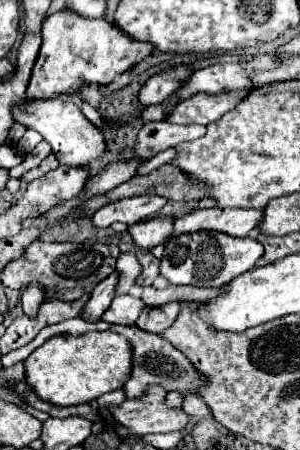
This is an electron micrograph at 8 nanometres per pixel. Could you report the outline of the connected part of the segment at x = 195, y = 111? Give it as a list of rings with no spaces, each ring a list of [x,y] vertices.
[[[241,91],[239,95],[231,95],[229,93],[219,93],[219,95],[195,95],[191,99],[181,101],[175,111],[169,115],[167,121],[171,123],[201,123],[201,125],[209,125],[211,121],[217,121],[219,117],[223,117],[227,111],[235,109],[239,99],[247,97],[249,91]]]

